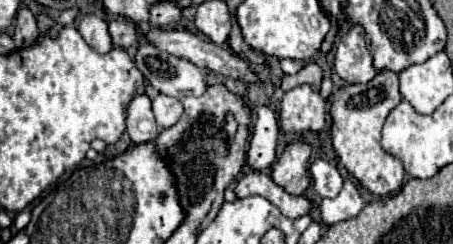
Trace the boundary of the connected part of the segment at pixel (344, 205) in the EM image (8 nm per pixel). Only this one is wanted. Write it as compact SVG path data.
M344 182L344 190L336 196L336 198L324 198L320 202L320 214L322 214L322 224L326 228L354 218L358 216L358 212L362 210L364 202L362 202L362 194L360 190L352 184L352 182Z

